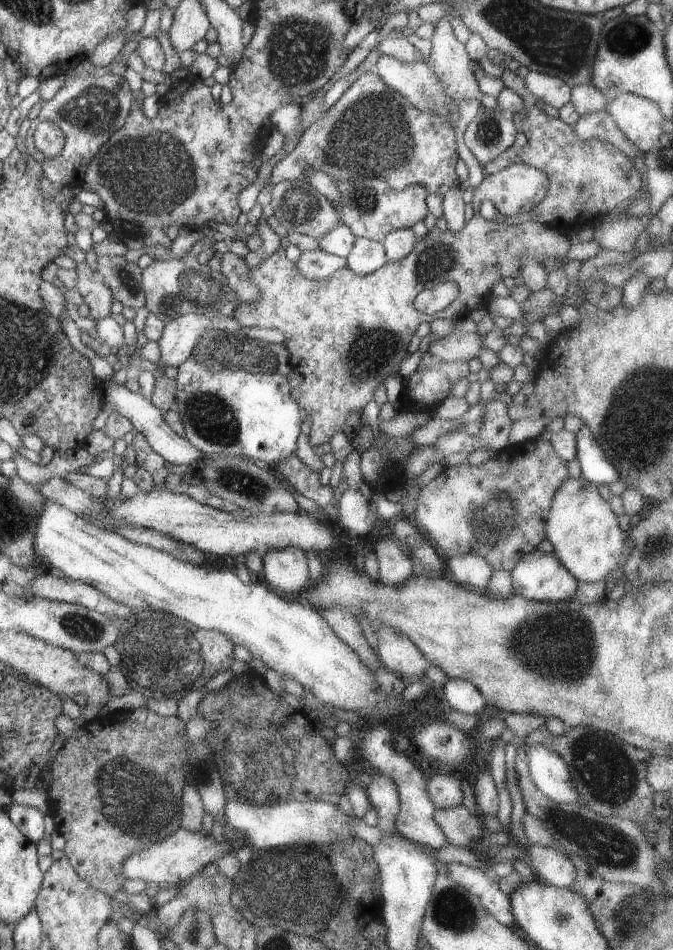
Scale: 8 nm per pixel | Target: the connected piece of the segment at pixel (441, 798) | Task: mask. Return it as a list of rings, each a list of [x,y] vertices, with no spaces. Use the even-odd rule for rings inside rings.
[[[456,773],[433,775],[427,790],[436,809],[450,809],[463,805],[462,784]]]

